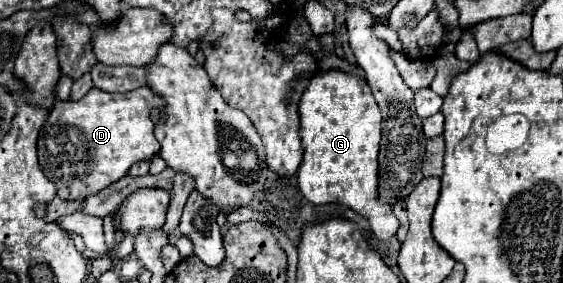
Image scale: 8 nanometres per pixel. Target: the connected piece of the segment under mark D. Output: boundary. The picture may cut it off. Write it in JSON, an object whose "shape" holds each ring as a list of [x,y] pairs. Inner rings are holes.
{"shape":[[[93,87],[79,101],[57,101],[37,141],[39,165],[47,179],[55,183],[57,197],[65,201],[87,199],[125,177],[131,165],[153,159],[159,153],[159,141],[153,133],[155,123],[151,119],[153,109],[163,113],[165,103],[149,87],[129,93],[107,93]]]}

